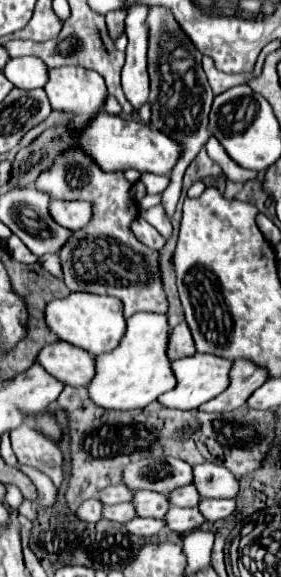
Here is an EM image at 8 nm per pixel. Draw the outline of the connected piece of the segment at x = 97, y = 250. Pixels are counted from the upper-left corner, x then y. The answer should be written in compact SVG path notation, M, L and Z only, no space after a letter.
M71 148L67 156L59 156L47 172L39 174L35 188L59 200L89 200L93 204L93 220L77 230L61 248L63 280L71 292L109 294L125 304L125 318L135 312L167 312L169 302L159 272L159 252L147 248L131 232L131 220L139 214L137 202L129 196L131 182L123 172L103 172L79 148Z

